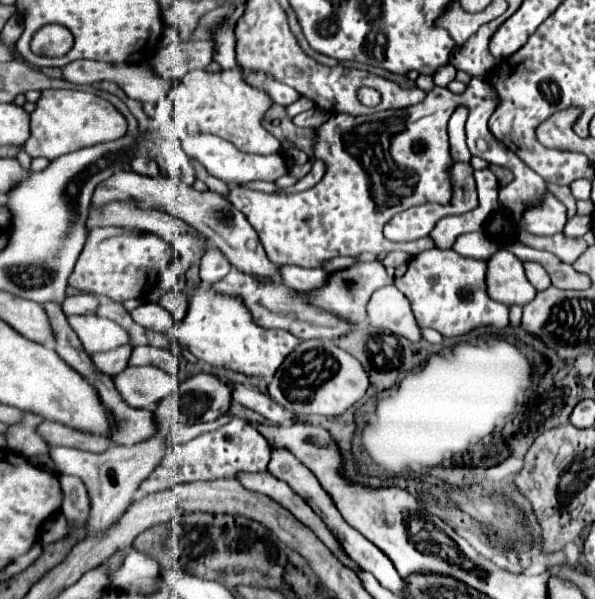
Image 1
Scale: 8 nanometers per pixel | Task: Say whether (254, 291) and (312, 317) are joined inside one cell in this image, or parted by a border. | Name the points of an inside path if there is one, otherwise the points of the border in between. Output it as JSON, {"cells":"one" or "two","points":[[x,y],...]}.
{"cells":"one","points":[[258,292]]}

